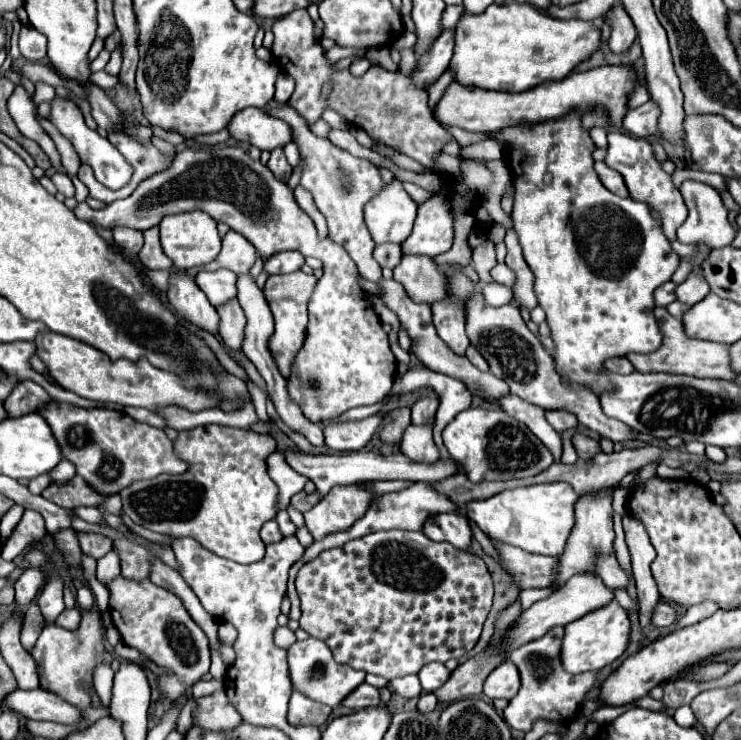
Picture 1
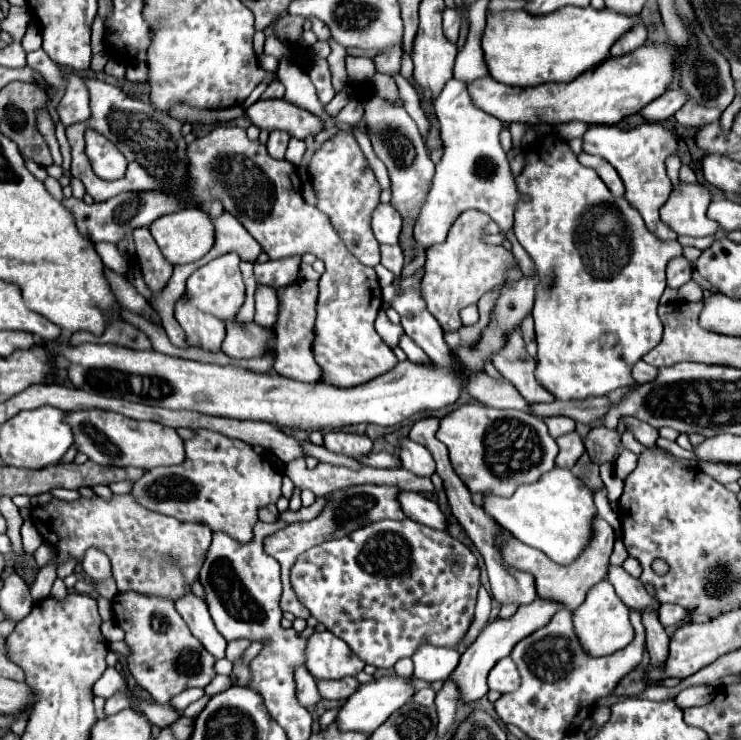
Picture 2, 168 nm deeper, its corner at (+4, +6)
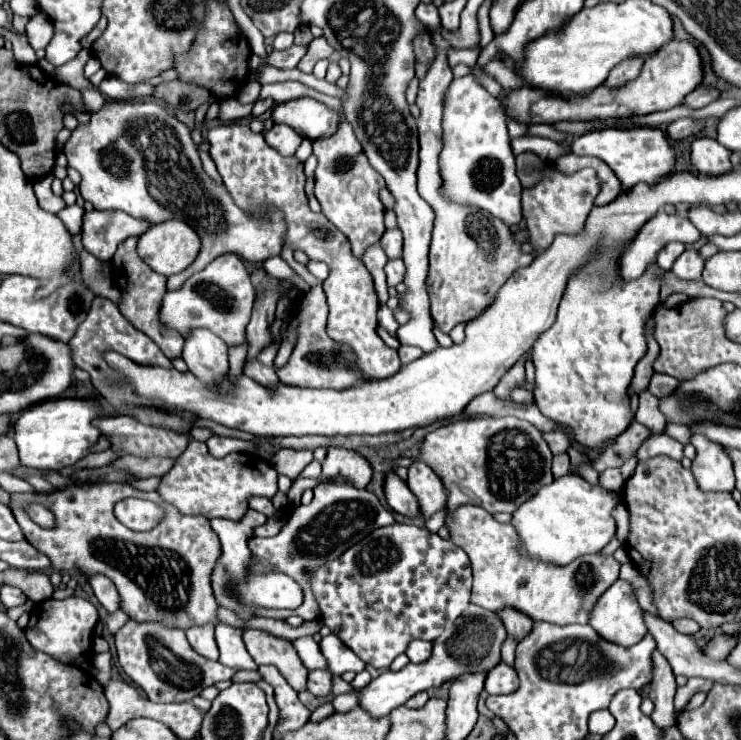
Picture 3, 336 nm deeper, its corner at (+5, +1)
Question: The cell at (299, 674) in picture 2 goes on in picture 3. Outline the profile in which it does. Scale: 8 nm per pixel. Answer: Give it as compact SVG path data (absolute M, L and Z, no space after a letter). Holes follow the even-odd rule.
M246 630L244 644L258 666L274 664L296 692L306 690L308 670L304 668L302 660L298 658L292 642L276 638L264 630Z

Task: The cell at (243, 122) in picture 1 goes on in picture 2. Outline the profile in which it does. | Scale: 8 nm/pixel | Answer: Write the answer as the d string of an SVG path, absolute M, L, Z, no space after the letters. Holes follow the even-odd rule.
M287 99L257 101L245 113L259 129L285 129L297 139L305 139L323 131L323 121L317 115L289 103Z

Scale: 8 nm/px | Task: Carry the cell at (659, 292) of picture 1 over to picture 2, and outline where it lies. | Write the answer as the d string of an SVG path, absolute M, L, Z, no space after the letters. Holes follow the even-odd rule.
M683 255L673 257L667 265L667 285L673 289L679 289L687 281L691 281L691 271L693 271L691 261L687 261Z

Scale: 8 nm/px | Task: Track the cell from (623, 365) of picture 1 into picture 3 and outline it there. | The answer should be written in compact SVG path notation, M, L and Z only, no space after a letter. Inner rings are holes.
M652 374L648 390L650 390L654 396L662 398L662 396L672 394L672 392L676 390L676 386L678 386L678 380L676 380L676 378L666 376L666 374Z

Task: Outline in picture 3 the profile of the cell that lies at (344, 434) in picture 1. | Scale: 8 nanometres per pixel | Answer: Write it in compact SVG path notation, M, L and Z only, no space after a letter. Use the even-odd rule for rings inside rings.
M328 446L326 460L322 462L322 476L344 476L356 488L366 488L372 478L372 464L356 450L344 450L340 446Z

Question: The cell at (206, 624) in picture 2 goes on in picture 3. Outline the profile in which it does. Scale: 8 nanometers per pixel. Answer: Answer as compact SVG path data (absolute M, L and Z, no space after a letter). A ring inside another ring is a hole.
M192 626L186 630L190 646L208 660L218 660L218 646L214 640L214 626Z

